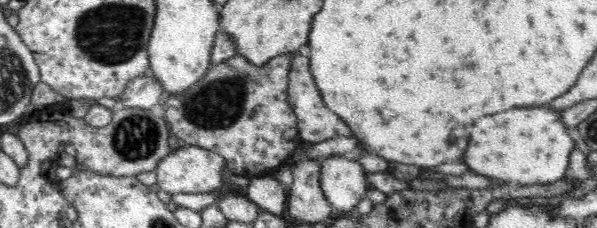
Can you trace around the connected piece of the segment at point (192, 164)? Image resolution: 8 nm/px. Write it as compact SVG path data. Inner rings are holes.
M200 146L180 147L176 150L171 150L170 154L166 155L158 163L155 168L157 176L157 185L159 190L168 192L168 194L202 194L203 192L210 193L216 188L222 186L225 172L225 160L214 151L204 150Z

